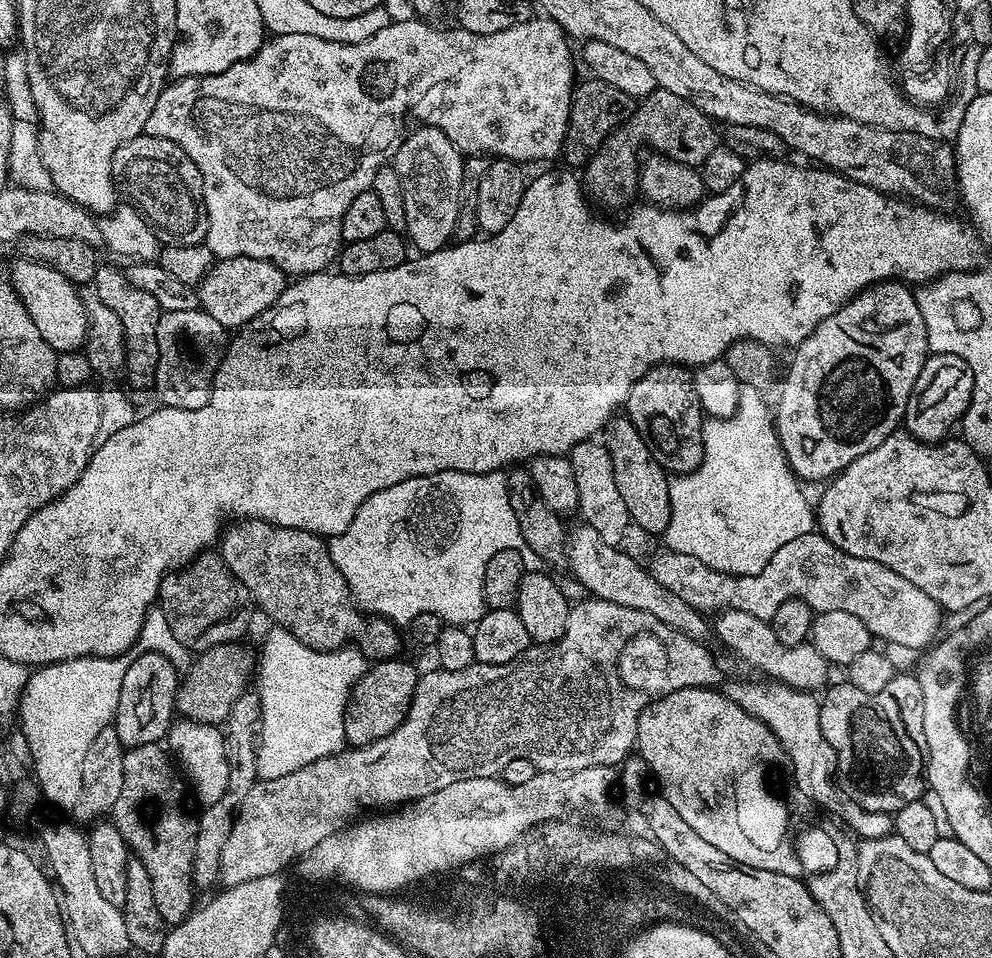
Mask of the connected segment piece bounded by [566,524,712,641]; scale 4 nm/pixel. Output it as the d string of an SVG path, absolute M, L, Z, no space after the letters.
M585 524L571 531L569 535L569 547L566 553L566 566L569 567L573 576L588 590L591 597L604 599L604 601L614 602L615 604L636 608L662 620L663 623L672 625L678 631L686 633L696 641L703 641L712 632L711 625L706 622L707 617L696 610L688 603L683 602L682 598L671 594L661 583L657 582L655 575L647 568L642 568L630 555L624 552L625 549L610 543L603 543L598 532Z

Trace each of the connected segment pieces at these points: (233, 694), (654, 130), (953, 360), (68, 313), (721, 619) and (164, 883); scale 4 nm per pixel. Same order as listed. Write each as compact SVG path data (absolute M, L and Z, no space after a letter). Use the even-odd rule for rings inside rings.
M243 643L219 644L213 648L201 651L200 656L191 661L190 667L183 673L176 690L176 712L185 720L197 720L203 724L223 725L228 719L234 702L249 687L248 679L254 676L254 660L248 657Z
M655 88L633 107L632 115L592 154L587 164L583 165L582 184L587 195L593 201L596 199L604 208L620 208L628 203L631 205L631 200L638 196L640 186L642 160L639 155L636 157L636 151L643 144L653 153L669 156L672 160L699 169L700 165L706 162L706 158L714 154L720 143L721 133L717 125L709 116L702 114L698 106L690 106L686 98L670 94L670 90Z
M932 354L914 382L914 390L908 399L903 427L915 440L939 442L949 435L954 425L963 420L964 412L970 406L974 390L974 374L962 358L954 354Z
M16 258L10 267L12 289L16 296L26 306L26 314L30 314L30 322L38 334L57 352L75 352L83 349L84 339L88 336L88 315L80 297L80 288L71 284L66 277L58 274L50 266L42 262Z
M726 610L719 613L715 620L715 638L717 636L738 659L745 660L750 667L757 668L760 672L765 672L768 675L765 677L801 690L817 690L816 688L820 687L823 689L829 683L830 665L824 655L810 642L783 645L769 621L754 618L754 614L746 614L746 610Z
M147 744L125 751L122 795L111 808L110 816L128 843L131 855L146 866L154 886L154 903L158 906L158 914L162 914L165 924L169 926L181 924L194 910L192 863L196 820L184 805L184 792L186 796L185 781L173 757L160 744Z

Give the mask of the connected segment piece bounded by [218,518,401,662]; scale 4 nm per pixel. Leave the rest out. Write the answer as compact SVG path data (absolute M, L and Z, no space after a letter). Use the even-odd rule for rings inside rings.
M240 518L223 529L218 541L218 551L226 562L226 566L230 566L232 573L246 586L255 607L259 611L261 608L272 619L273 625L294 634L298 642L317 648L319 652L330 652L334 648L343 648L353 644L364 653L365 657L376 662L390 660L401 655L400 636L396 633L399 632L397 625L391 620L374 615L369 615L368 621L364 621L365 613L353 603L346 578L342 578L338 566L334 566L330 558L328 540L325 537L315 536L306 530L278 526L265 520Z

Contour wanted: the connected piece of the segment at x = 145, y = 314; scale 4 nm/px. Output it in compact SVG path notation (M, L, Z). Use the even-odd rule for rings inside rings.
M101 263L97 267L94 287L98 298L102 298L102 302L106 302L106 306L110 306L110 310L114 310L114 314L118 314L118 319L122 321L126 342L123 375L128 376L133 389L151 389L159 360L156 335L162 311L158 302L153 295L132 285L125 273L120 268L116 269L112 264Z

